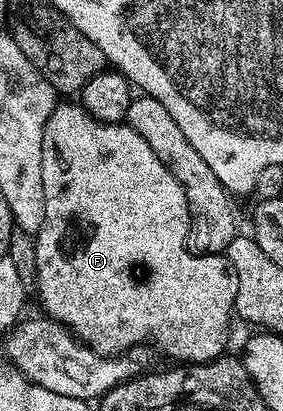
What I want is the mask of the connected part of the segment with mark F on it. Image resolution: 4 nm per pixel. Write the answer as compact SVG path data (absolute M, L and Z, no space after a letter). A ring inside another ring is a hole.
M56 103L55 109L45 122L45 130L41 138L41 182L45 190L45 218L41 222L41 230L34 233L33 239L37 250L37 293L48 317L60 320L67 325L84 343L96 350L126 350L136 346L146 345L147 340L156 340L167 348L173 356L183 357L189 364L206 364L224 355L227 339L231 336L231 318L237 298L237 274L227 260L226 255L197 256L187 246L187 231L191 228L191 215L187 209L185 190L181 190L181 182L173 178L173 174L153 154L149 142L137 134L126 122L121 124L106 124L93 118L83 109L82 103Z

